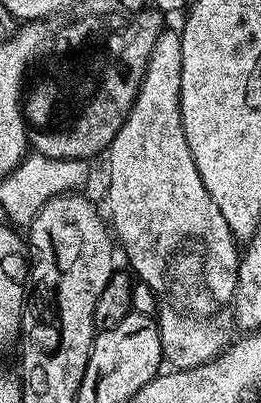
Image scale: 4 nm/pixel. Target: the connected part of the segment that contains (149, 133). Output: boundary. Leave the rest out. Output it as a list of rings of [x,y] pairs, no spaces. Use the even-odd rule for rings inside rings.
[[[166,27],[159,35],[155,43],[155,49],[151,51],[151,59],[147,63],[147,71],[143,75],[143,83],[139,87],[139,95],[135,99],[135,103],[131,107],[131,111],[127,115],[127,119],[123,123],[123,127],[119,127],[119,135],[115,135],[115,139],[109,144],[107,150],[107,158],[109,157],[109,213],[107,209],[107,217],[111,222],[112,232],[115,234],[116,240],[119,242],[119,249],[125,252],[125,257],[129,260],[128,268],[139,278],[139,281],[146,284],[157,297],[157,310],[155,320],[159,327],[159,339],[161,340],[161,356],[166,362],[169,361],[174,370],[178,369],[194,369],[207,363],[224,353],[229,348],[235,337],[235,322],[233,320],[233,299],[237,294],[237,263],[239,260],[239,245],[233,236],[233,232],[227,227],[227,219],[223,219],[223,214],[219,212],[219,207],[215,207],[215,199],[211,199],[211,195],[207,195],[207,187],[203,187],[203,179],[199,179],[199,171],[195,167],[195,159],[191,159],[191,147],[187,147],[187,135],[183,135],[183,119],[181,118],[181,72],[183,71],[183,47],[181,43],[181,34],[176,28]]]

